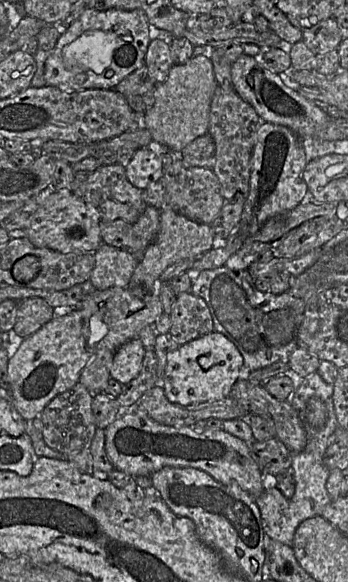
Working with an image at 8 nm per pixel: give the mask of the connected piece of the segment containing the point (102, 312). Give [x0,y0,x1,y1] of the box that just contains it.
[73,287,163,394]

